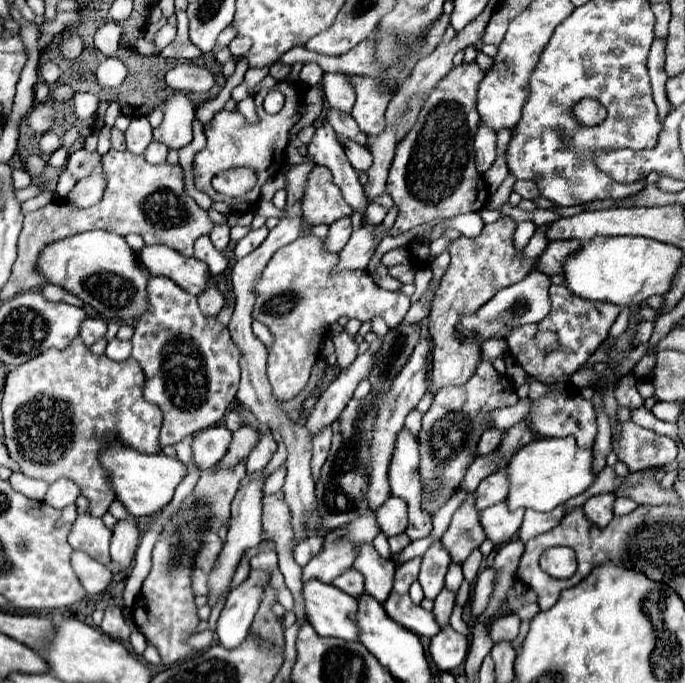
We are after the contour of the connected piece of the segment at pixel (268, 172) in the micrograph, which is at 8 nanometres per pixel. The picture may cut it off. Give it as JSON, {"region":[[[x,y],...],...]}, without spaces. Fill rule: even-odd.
{"region":[[[277,82],[273,88],[285,94],[285,106],[283,106],[281,112],[277,112],[273,116],[265,114],[265,110],[263,110],[263,98],[267,94],[265,88],[261,88],[255,94],[255,106],[257,106],[257,116],[259,116],[257,122],[247,122],[243,118],[243,114],[237,112],[237,110],[231,110],[231,112],[229,110],[221,110],[221,112],[217,112],[215,118],[205,126],[207,146],[201,152],[197,152],[195,160],[193,160],[195,188],[201,190],[201,192],[205,192],[207,196],[211,196],[211,200],[221,200],[221,202],[229,204],[237,212],[249,212],[249,210],[253,210],[255,204],[257,204],[257,200],[259,200],[259,190],[265,184],[265,180],[281,172],[281,168],[285,164],[283,150],[287,146],[287,134],[301,120],[301,116],[307,110],[305,96],[303,96],[303,92],[299,92],[297,84],[293,84],[293,82]],[[229,156],[231,156],[231,164],[229,164]],[[235,166],[249,166],[249,168],[253,168],[257,172],[257,186],[249,194],[245,194],[241,198],[227,198],[223,194],[217,194],[211,188],[211,178],[217,172],[223,172],[223,170],[235,168]]]}

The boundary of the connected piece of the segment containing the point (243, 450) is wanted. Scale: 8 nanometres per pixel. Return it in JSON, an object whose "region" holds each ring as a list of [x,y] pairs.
{"region":[[[243,426],[237,432],[233,432],[233,442],[225,454],[225,458],[219,462],[219,466],[233,466],[239,460],[245,460],[249,456],[249,452],[253,450],[253,446],[257,444],[259,434],[255,428],[251,426]]]}

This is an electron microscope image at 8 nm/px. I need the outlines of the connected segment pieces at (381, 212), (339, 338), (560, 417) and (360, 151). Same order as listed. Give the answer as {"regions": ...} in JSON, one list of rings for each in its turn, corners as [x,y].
{"regions":[[[[371,202],[367,207],[367,212],[365,214],[366,219],[371,223],[378,225],[381,224],[387,215],[388,210],[374,202]]],[[[343,330],[343,332],[337,332],[333,334],[333,344],[335,344],[335,356],[337,356],[337,364],[339,368],[347,368],[355,356],[357,356],[357,342]]],[[[559,382],[543,398],[529,400],[529,404],[531,404],[531,410],[527,414],[527,424],[533,430],[533,434],[545,436],[545,438],[575,436],[577,438],[577,444],[581,448],[591,448],[593,446],[595,436],[597,436],[597,414],[595,414],[595,408],[571,384]]],[[[339,138],[339,140],[343,142],[343,146],[345,146],[345,154],[347,154],[349,162],[353,164],[353,168],[355,168],[357,172],[367,172],[369,166],[371,166],[371,162],[373,162],[371,152],[369,152],[367,148],[359,146],[359,144],[353,142],[353,140],[345,140],[345,138]]]]}

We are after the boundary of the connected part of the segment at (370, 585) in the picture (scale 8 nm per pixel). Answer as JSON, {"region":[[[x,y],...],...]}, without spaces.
{"region":[[[365,544],[365,546],[361,546],[361,552],[359,552],[353,568],[357,568],[365,576],[365,590],[383,604],[385,598],[389,598],[389,594],[393,590],[395,564],[391,560],[381,558],[373,546]]]}

